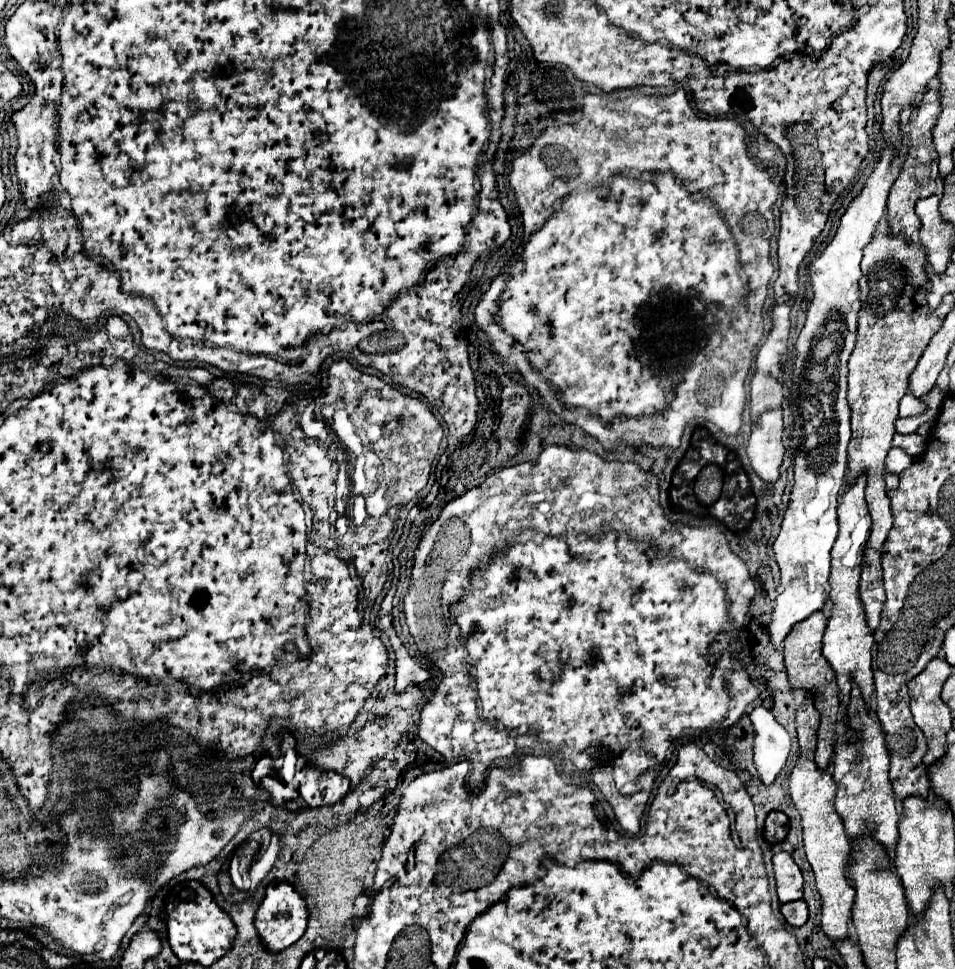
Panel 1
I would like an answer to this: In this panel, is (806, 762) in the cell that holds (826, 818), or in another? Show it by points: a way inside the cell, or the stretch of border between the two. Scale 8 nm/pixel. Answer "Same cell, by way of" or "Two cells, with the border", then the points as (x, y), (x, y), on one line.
Same cell, by way of (810, 788)

